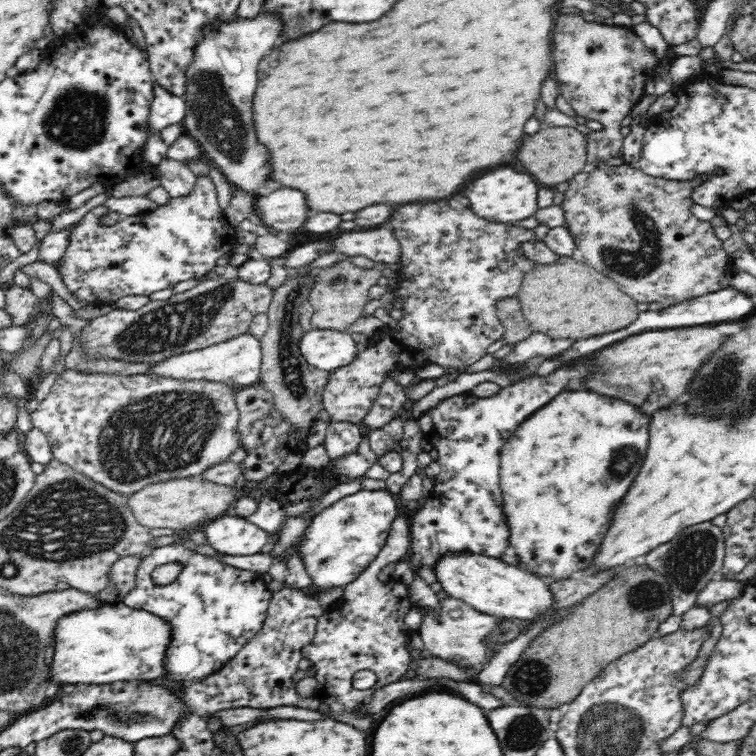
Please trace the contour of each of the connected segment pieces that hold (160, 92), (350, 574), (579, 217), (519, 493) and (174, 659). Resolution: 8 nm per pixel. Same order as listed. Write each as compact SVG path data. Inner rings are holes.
M154 84L154 100L150 106L148 125L150 133L160 131L171 124L182 124L186 114L184 97L174 96Z
M362 489L319 512L308 525L298 546L314 586L334 588L354 582L379 557L398 513L395 494L387 489Z
M622 164L620 166L604 166L596 169L585 169L576 173L569 181L568 188L563 193L564 198L561 202L561 207L564 213L564 227L573 238L575 247L582 252L584 260L596 268L602 274L608 274L612 280L616 280L616 284L620 286L620 290L624 290L630 298L634 298L638 303L658 302L664 308L674 306L678 302L686 302L690 298L704 296L704 294L711 294L724 290L729 286L728 275L733 269L730 263L730 256L724 249L722 249L722 241L714 235L714 228L710 226L708 221L698 220L691 214L693 202L691 201L692 189L697 185L697 180L692 182L678 182L668 180L660 177L653 177L646 174L637 166Z
M560 392L556 394L556 398L552 398L544 408L536 410L536 414L532 414L524 424L520 424L520 430L516 430L516 434L512 434L512 438L506 441L501 450L501 464L499 468L500 486L502 486L502 494L504 494L504 514L508 518L510 530L512 530L512 546L516 548L516 554L522 558L522 562L532 564L534 572L544 574L544 576L554 576L558 579L566 579L566 576L574 578L586 571L591 566L592 558L599 545L600 538L607 531L608 524L611 523L614 508L618 506L618 502L624 498L624 494L628 492L632 480L636 478L640 464L645 459L646 448L650 438L650 425L653 416L643 412L639 406L634 406L630 402L624 402L620 398L610 398L604 394L596 394L596 392Z
M171 543L152 549L144 557L136 570L136 588L124 598L123 603L132 610L143 610L167 622L170 640L165 648L164 674L155 682L177 690L194 680L202 680L220 672L231 658L256 636L267 615L267 608L273 592L266 589L265 575L222 564L212 557L198 555L198 552L184 548L182 544ZM180 562L184 563L184 570L178 574L174 582L159 585L153 581L152 572L157 566Z

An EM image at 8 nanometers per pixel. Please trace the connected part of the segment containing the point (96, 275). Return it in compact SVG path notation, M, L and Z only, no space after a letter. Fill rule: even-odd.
M198 177L190 194L171 197L169 203L153 211L126 216L114 226L102 227L98 219L108 211L106 205L98 205L71 227L68 246L55 266L68 294L86 305L116 303L126 296L149 296L160 290L174 289L180 282L203 280L212 275L218 260L230 251L233 243L234 223L220 207L212 179Z

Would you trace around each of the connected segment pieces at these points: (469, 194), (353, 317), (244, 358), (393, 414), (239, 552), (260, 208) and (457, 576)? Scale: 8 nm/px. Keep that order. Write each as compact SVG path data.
M498 168L498 170L484 174L482 178L470 182L462 190L462 196L468 198L472 212L480 218L495 223L517 223L519 220L533 216L534 212L538 210L538 206L536 206L538 184L530 176L530 174L514 172L512 168Z
M350 258L335 261L332 265L315 272L312 290L308 292L307 301L314 309L312 327L314 329L346 331L356 320L361 318L364 306L371 300L370 288L378 285L383 275L380 270L363 269L356 266Z
M245 333L229 342L222 342L209 348L202 348L202 350L194 350L194 352L184 352L184 354L170 356L166 360L152 363L147 368L145 375L165 376L176 380L203 380L241 388L260 382L259 372L262 358L260 342Z
M388 377L384 380L380 394L372 403L369 414L357 424L361 436L383 429L388 422L401 416L404 406L408 406L408 397L406 397L404 389L404 387L392 383Z
M224 514L206 522L202 530L208 546L224 555L251 556L268 542L268 533L246 517Z
M280 188L268 196L255 196L255 218L282 232L294 233L311 214L298 190Z
M470 553L442 554L442 558L434 564L433 571L450 597L498 619L529 619L550 606L550 591L540 578L496 558Z

